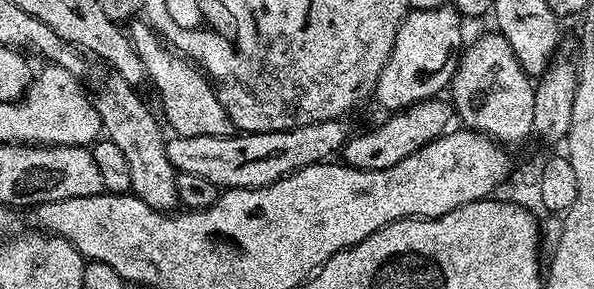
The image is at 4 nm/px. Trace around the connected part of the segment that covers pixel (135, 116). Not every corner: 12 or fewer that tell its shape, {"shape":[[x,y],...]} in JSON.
{"shape":[[119,75],[93,102],[120,146],[130,192],[174,212],[177,172],[165,134]]}

